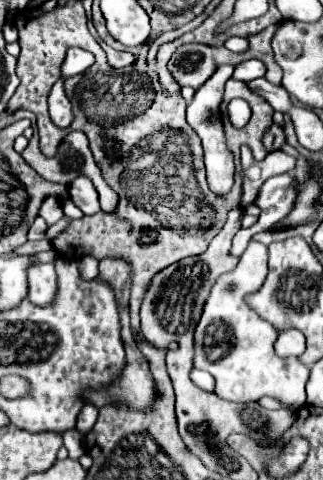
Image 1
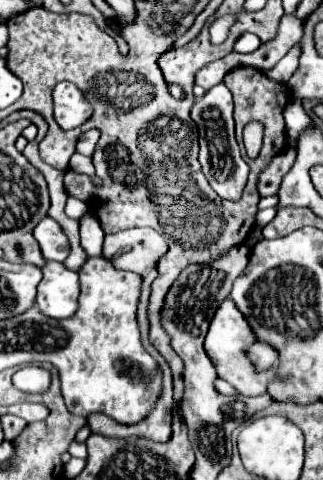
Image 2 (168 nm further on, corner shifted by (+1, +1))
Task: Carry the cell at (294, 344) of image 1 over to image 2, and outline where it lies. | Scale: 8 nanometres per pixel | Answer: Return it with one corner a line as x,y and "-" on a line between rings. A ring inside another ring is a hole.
251,343
245,349
245,355
257,371
267,371
277,363
277,353
273,351
273,347
267,347
267,343

